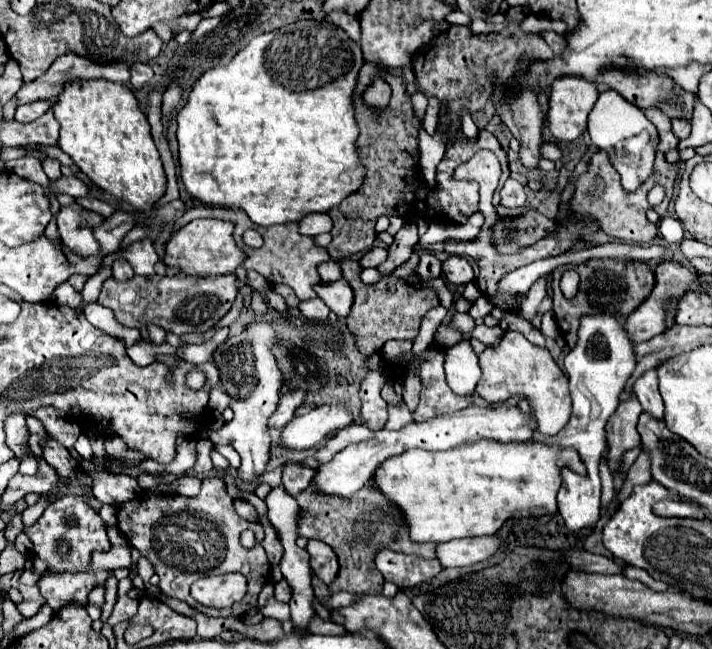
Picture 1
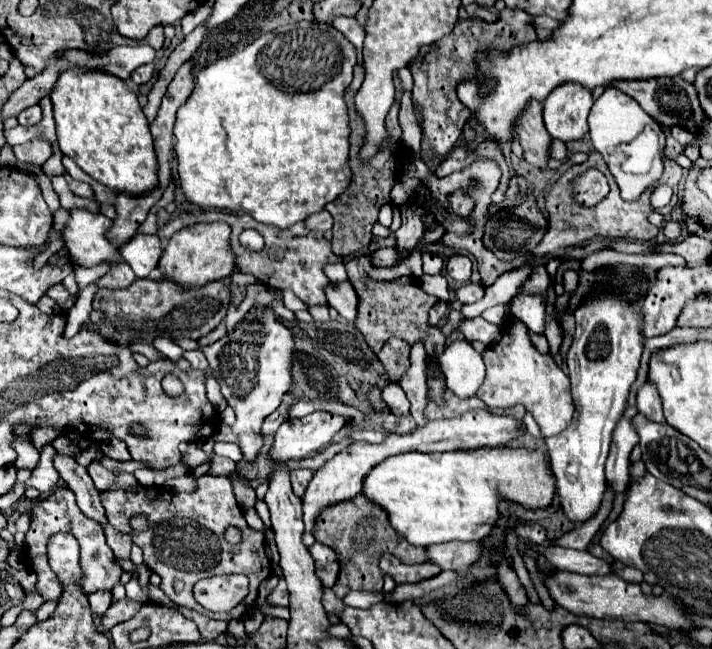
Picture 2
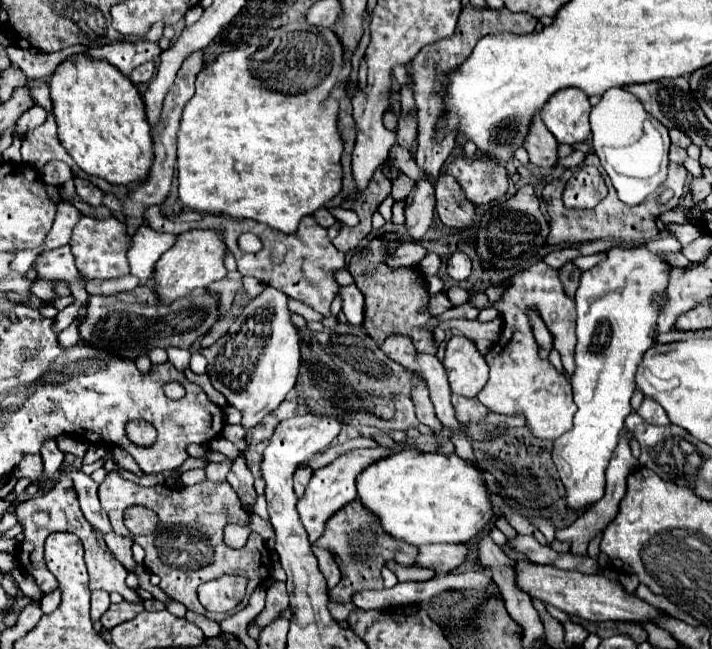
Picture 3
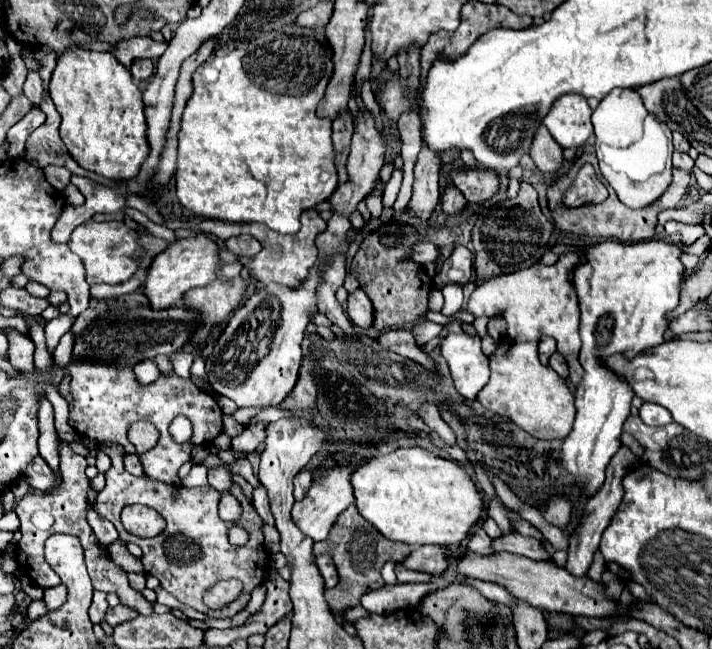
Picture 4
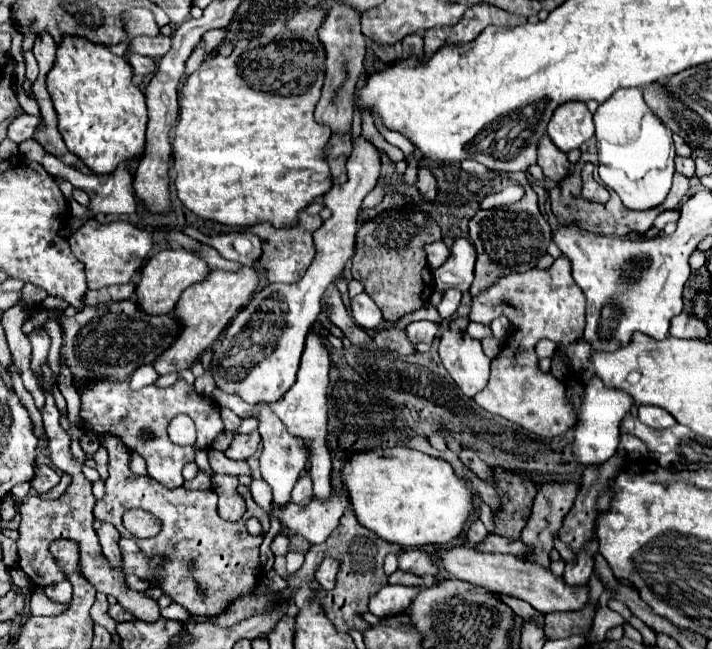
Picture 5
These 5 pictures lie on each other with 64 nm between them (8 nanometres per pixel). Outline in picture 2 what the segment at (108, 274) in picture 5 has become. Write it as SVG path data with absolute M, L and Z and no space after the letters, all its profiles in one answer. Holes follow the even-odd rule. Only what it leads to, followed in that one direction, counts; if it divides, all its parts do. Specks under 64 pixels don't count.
M80 208L70 210L70 222L64 230L64 244L76 266L94 268L106 262L114 268L124 262L120 256L120 246L112 244L108 238L112 224L114 222L104 214L92 214Z

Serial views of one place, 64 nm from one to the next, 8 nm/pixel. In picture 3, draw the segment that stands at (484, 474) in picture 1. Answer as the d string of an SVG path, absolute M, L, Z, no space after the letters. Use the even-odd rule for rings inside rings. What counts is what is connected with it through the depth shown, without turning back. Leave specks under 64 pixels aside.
M398 450L362 470L356 488L362 506L380 520L382 530L412 546L468 542L492 518L482 474L456 454Z

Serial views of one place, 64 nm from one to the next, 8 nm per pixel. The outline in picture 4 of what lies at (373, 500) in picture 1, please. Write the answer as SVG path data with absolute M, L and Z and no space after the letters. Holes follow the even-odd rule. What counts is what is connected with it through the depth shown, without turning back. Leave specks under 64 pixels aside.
M352 504L352 508L344 510L340 514L340 518L336 520L328 540L322 540L313 545L314 559L321 554L330 554L338 568L338 576L340 576L338 584L332 590L324 592L324 596L328 596L328 606L330 606L330 612L336 618L336 622L346 624L346 620L344 620L346 608L360 606L360 598L366 592L384 586L380 570L386 560L402 562L402 558L408 556L410 550L412 548L406 544L396 544L392 540L384 540L384 536L380 536L380 532L376 532L376 528L372 528L368 522L362 520L362 516L356 512L354 504Z

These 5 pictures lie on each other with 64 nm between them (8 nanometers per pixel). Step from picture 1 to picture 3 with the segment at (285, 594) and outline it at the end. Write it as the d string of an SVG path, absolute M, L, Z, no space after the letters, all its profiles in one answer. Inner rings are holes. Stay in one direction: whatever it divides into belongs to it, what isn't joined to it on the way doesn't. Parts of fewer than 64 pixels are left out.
M276 580L266 590L266 608L254 618L254 624L262 630L264 626L268 626L276 618L280 618L280 614L288 608L290 608L290 598L288 598L288 592L286 592L286 584Z

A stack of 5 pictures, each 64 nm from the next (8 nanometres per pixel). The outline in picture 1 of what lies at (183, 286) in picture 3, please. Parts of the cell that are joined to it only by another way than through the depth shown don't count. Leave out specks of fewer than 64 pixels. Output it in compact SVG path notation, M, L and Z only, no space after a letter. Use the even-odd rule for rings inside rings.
M192 220L184 228L172 234L166 244L164 264L178 268L180 274L192 274L202 278L212 278L220 274L232 274L244 262L244 252L234 244L232 222L226 220Z

